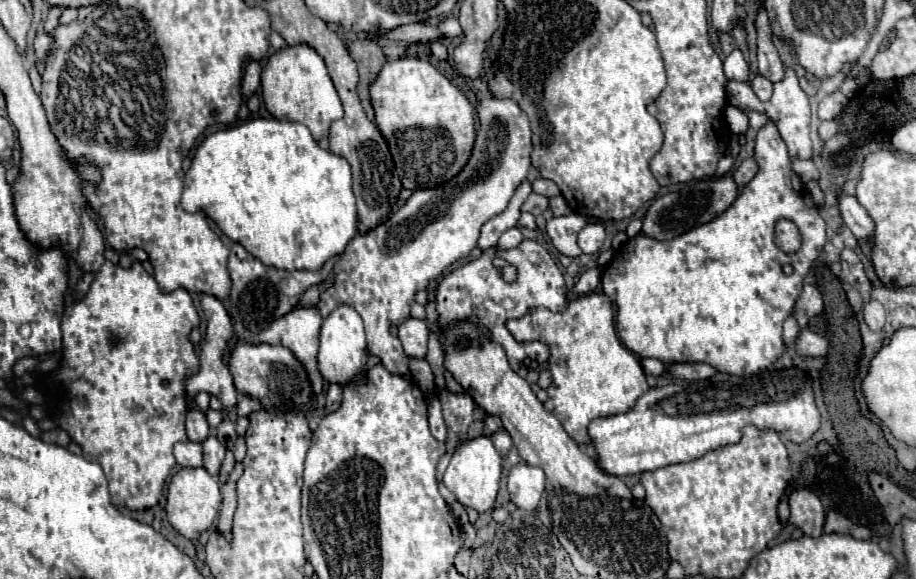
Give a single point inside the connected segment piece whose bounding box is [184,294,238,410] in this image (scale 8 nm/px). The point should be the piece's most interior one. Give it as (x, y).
(213, 376)

